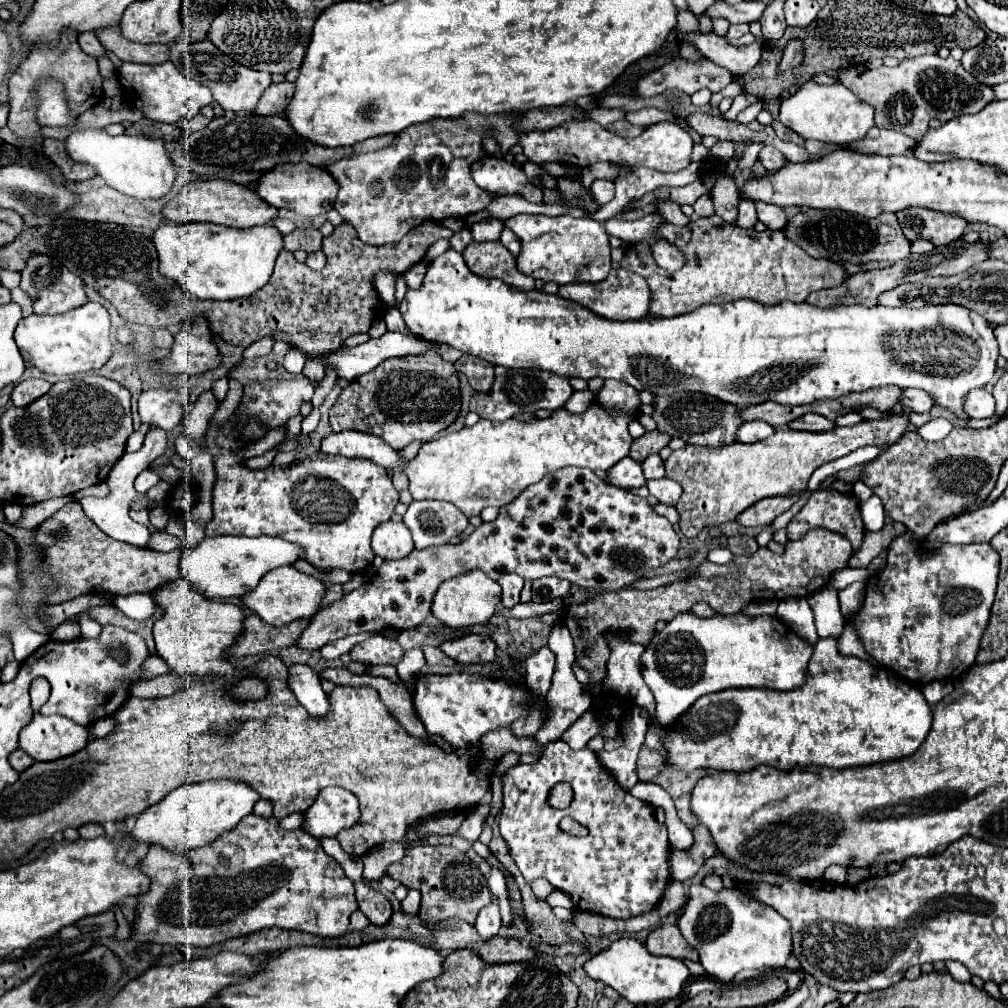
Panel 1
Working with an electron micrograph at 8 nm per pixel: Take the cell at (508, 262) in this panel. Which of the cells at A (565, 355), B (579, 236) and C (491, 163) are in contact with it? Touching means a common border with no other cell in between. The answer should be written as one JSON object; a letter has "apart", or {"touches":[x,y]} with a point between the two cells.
{"A":{"touches":[493,278]},"B":{"touches":[520,271]},"C":"apart"}

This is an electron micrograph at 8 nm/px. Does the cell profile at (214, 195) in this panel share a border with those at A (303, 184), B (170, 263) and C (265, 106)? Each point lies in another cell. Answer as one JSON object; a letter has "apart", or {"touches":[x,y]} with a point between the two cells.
{"A":{"touches":[264,199]},"B":{"touches":[219,224]},"C":"apart"}

